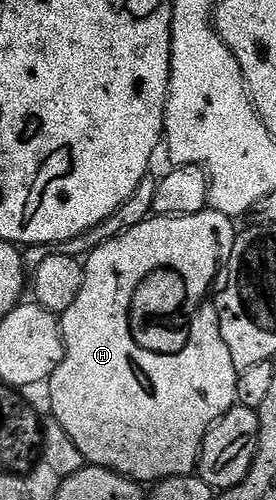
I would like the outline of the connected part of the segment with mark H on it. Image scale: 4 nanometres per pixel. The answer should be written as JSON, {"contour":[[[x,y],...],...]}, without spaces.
{"contour":[[[209,207],[202,213],[189,217],[157,217],[138,223],[130,231],[120,233],[114,239],[103,241],[93,253],[89,253],[83,262],[84,282],[82,291],[78,291],[78,299],[59,318],[60,334],[64,336],[64,358],[53,371],[47,382],[48,397],[52,400],[51,416],[74,439],[74,447],[82,451],[85,462],[90,465],[101,465],[121,473],[123,477],[141,483],[164,482],[172,477],[189,476],[197,468],[200,459],[200,447],[204,437],[220,418],[225,417],[236,405],[236,375],[234,359],[230,359],[230,349],[220,334],[220,323],[216,319],[215,308],[204,309],[208,296],[212,293],[212,284],[221,280],[228,268],[228,260],[234,251],[234,243],[238,232],[233,218],[217,213]]]}

